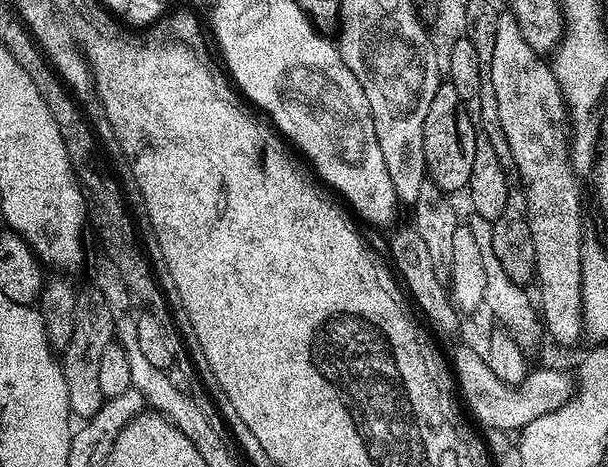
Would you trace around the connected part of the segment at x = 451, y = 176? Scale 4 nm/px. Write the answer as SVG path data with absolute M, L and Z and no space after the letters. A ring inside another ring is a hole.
M449 82L439 83L439 98L428 106L428 118L424 118L424 158L428 179L436 182L440 190L447 194L455 194L469 185L472 178L472 162L476 159L476 138L479 133L476 125L468 118L461 99L454 98L459 95L456 86ZM451 96L454 100L445 100Z

